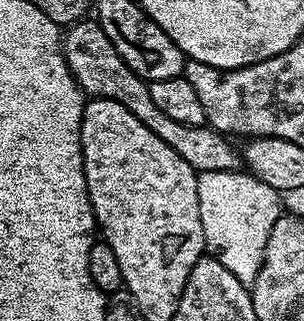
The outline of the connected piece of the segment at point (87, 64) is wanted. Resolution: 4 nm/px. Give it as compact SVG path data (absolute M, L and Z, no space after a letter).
M85 18L76 21L63 33L62 43L70 74L76 79L85 97L113 100L126 106L126 110L130 110L130 114L134 114L138 122L146 126L146 130L154 130L154 134L158 134L158 138L162 138L162 142L166 142L170 150L186 158L186 162L190 162L190 166L196 169L197 173L234 172L241 167L241 153L232 145L235 143L225 133L204 124L182 126L182 122L174 122L174 118L166 118L166 114L158 110L157 104L150 98L149 81L134 74L134 70L130 70L130 66L122 62L118 50L114 50L114 42L106 38L95 19Z

